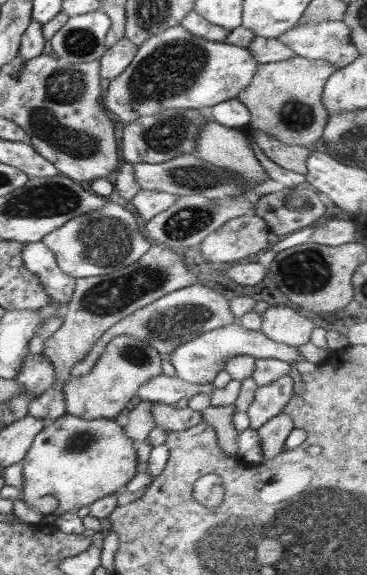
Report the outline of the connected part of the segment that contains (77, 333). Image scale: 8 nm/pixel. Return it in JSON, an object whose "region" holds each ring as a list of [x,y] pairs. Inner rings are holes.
{"region":[[[157,243],[152,245],[140,260],[126,268],[121,268],[116,274],[76,279],[73,297],[63,309],[64,322],[61,322],[60,328],[43,342],[44,346],[41,350],[41,354],[45,354],[54,365],[55,380],[52,382],[52,388],[48,388],[36,400],[30,402],[29,416],[51,421],[66,415],[66,401],[62,395],[64,382],[68,382],[72,377],[72,367],[87,356],[104,331],[115,326],[135,310],[152,304],[157,298],[197,281],[196,275],[187,267],[185,259],[182,261],[179,255],[180,253],[174,253],[168,246]]]}

